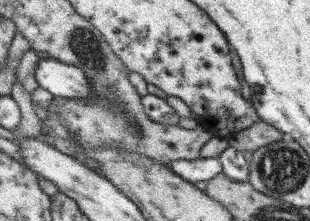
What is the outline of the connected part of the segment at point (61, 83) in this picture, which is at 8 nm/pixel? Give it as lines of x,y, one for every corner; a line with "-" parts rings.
54,57
42,59
38,63
36,78
40,87
54,97
73,101
93,98
91,80
82,68
64,64

